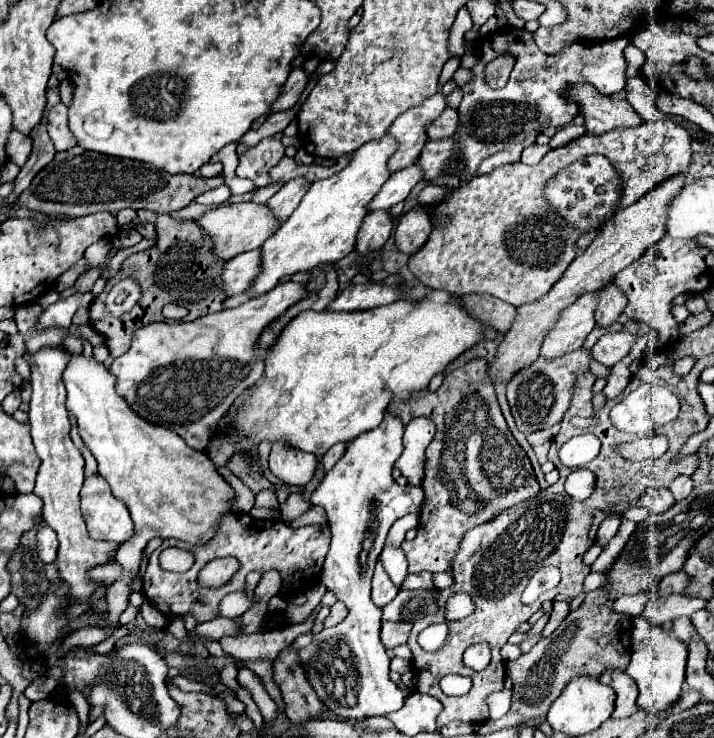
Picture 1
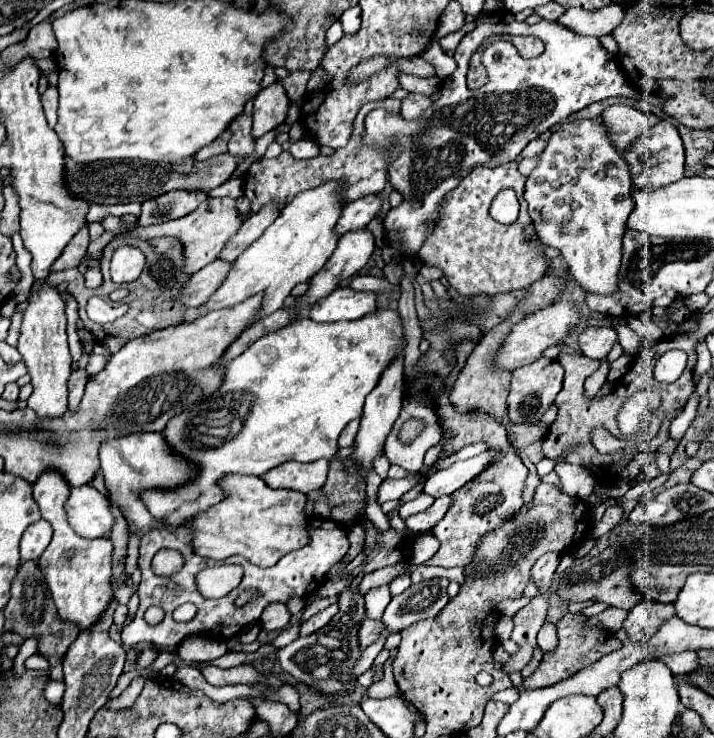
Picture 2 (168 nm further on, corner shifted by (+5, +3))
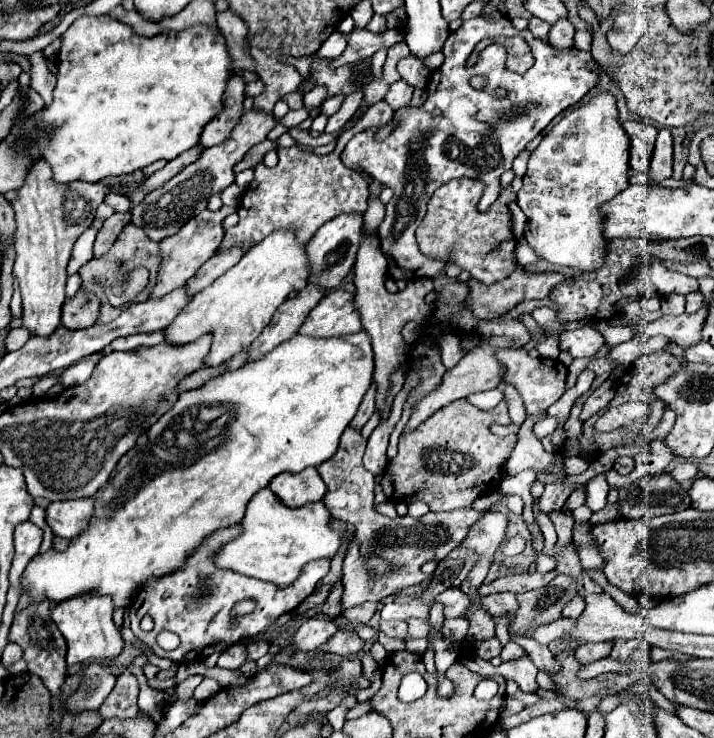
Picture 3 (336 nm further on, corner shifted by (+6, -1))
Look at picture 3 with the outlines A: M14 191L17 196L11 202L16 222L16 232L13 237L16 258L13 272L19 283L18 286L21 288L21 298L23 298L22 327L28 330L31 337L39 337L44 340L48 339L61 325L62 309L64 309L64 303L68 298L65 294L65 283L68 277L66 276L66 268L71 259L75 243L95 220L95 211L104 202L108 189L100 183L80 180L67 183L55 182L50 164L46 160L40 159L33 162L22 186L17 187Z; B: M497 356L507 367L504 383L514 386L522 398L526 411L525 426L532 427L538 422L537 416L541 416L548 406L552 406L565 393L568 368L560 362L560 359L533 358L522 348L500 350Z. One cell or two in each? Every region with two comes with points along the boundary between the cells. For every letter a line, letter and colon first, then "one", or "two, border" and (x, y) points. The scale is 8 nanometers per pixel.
A: one
B: one

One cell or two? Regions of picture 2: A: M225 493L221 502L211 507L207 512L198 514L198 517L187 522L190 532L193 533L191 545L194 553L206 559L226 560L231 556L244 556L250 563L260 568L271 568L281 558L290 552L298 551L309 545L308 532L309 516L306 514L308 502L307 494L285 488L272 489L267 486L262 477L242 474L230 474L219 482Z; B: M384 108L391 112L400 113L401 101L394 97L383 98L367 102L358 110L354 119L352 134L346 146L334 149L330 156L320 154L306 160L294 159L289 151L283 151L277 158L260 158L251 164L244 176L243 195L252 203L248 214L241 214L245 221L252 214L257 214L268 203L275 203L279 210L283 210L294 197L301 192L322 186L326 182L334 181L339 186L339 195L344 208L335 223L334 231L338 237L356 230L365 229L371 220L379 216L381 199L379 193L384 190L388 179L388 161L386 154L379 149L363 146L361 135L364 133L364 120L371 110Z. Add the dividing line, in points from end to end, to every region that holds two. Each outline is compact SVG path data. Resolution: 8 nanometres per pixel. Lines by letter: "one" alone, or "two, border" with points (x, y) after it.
A: one
B: two, border (378, 195), (369, 194), (349, 201), (344, 205)

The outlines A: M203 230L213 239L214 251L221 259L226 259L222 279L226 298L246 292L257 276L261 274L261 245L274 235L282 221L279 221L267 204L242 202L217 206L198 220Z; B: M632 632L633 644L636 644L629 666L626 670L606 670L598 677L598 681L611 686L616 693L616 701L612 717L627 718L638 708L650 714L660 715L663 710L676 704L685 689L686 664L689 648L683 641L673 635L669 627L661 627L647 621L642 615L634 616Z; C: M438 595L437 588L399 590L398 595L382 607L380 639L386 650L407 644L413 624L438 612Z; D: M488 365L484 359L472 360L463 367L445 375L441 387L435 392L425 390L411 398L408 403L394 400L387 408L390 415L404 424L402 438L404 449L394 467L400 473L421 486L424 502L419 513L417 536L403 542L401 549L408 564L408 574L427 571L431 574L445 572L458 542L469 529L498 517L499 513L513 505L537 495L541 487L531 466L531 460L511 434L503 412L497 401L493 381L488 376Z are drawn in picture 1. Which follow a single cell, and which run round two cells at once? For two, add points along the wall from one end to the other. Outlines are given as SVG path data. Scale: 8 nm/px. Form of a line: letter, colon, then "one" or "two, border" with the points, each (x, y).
A: two, border (259, 248), (236, 254), (227, 260)
B: two, border (626, 670), (637, 685), (636, 705), (638, 707)
C: two, border (382, 622), (384, 620), (399, 620), (413, 623)
D: two, border (404, 426), (417, 416), (426, 416), (435, 425), (434, 435), (425, 450), (421, 485)

